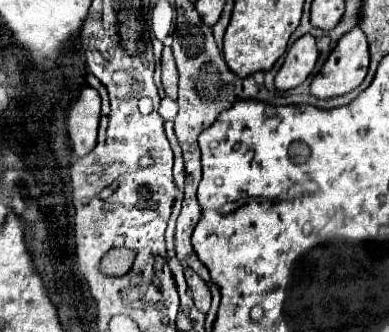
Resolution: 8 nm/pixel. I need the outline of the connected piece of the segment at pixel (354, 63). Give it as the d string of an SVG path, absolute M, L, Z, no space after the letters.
M360 28L342 36L334 52L330 52L322 70L310 84L310 94L314 98L326 100L352 92L362 84L368 72L368 44Z

